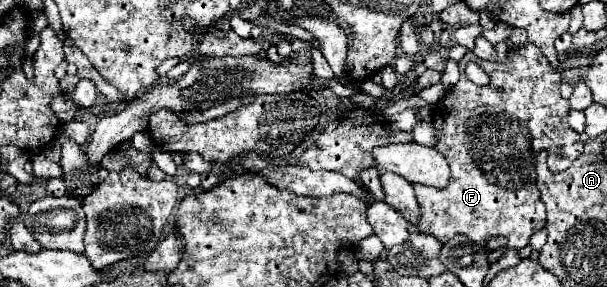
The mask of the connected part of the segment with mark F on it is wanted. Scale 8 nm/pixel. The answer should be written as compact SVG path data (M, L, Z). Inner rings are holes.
M523 44L519 50L508 55L507 62L488 62L475 58L475 54L467 52L465 58L459 62L461 78L451 88L451 94L447 94L447 100L437 106L433 112L433 126L435 126L435 150L439 150L451 168L449 186L445 188L433 188L423 184L413 184L413 192L421 210L421 218L417 222L419 232L435 236L439 242L447 242L453 234L465 234L475 244L479 244L485 252L491 252L487 248L487 240L491 236L505 236L509 250L521 250L527 246L533 232L541 230L545 226L545 206L539 198L539 190L535 186L535 166L537 156L541 150L557 152L561 146L561 162L547 162L551 172L567 170L573 160L581 154L583 144L579 140L579 134L569 128L567 116L569 116L569 102L559 94L561 86L561 74L553 70L547 62L547 58L541 54L539 48L531 44ZM467 62L477 62L481 65L491 82L487 86L477 86L465 76Z

